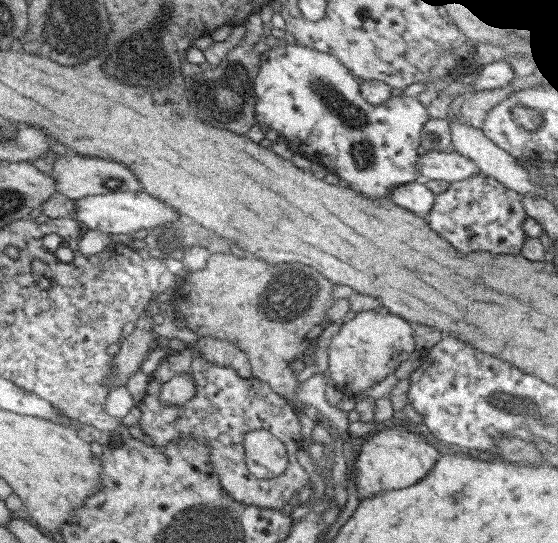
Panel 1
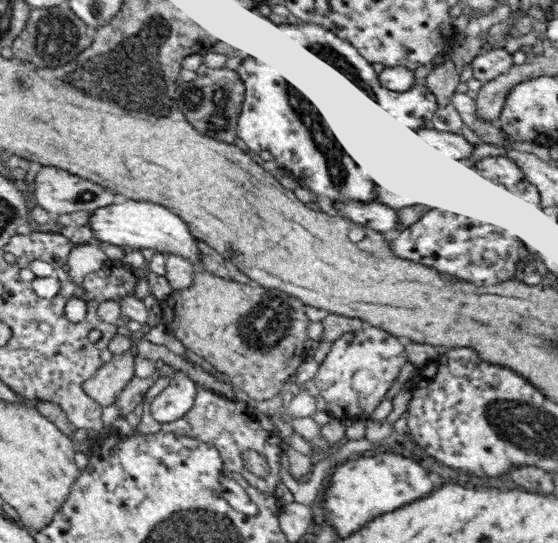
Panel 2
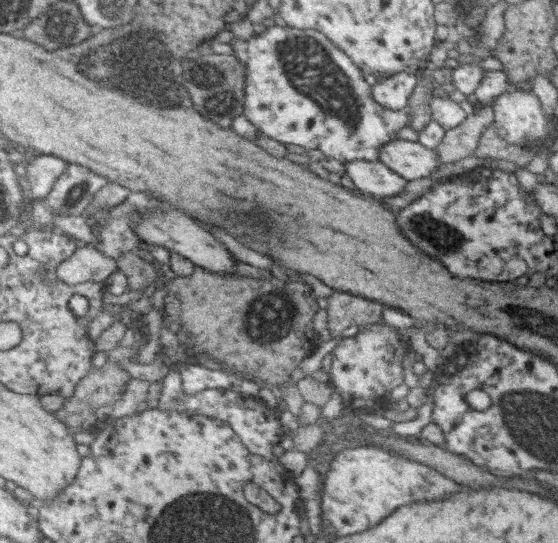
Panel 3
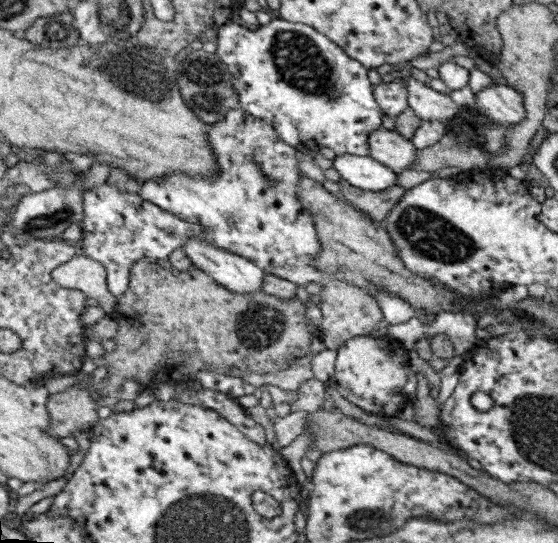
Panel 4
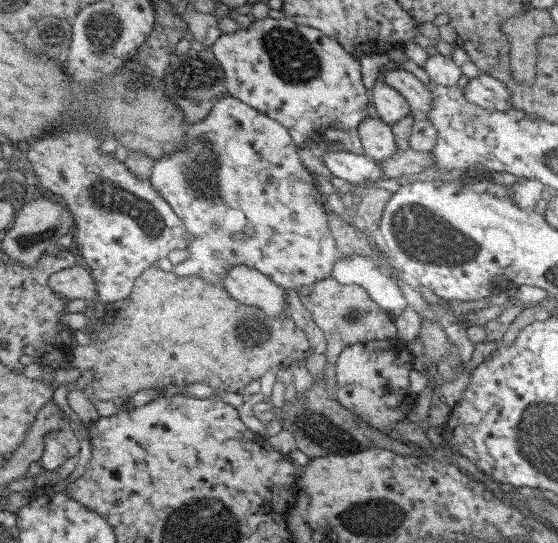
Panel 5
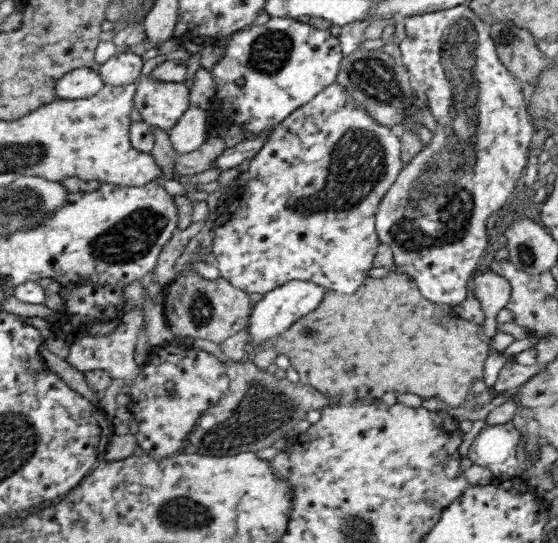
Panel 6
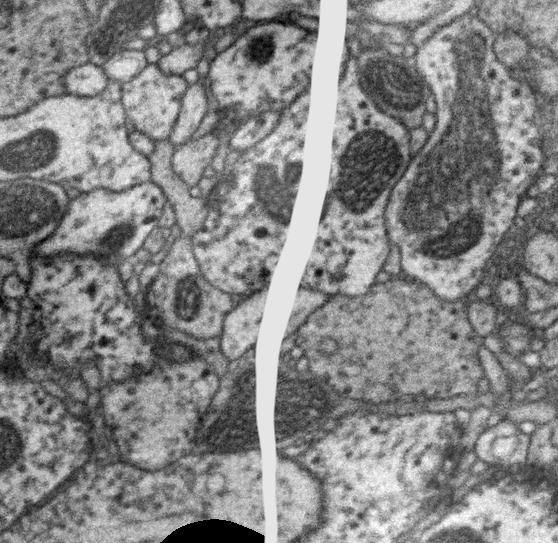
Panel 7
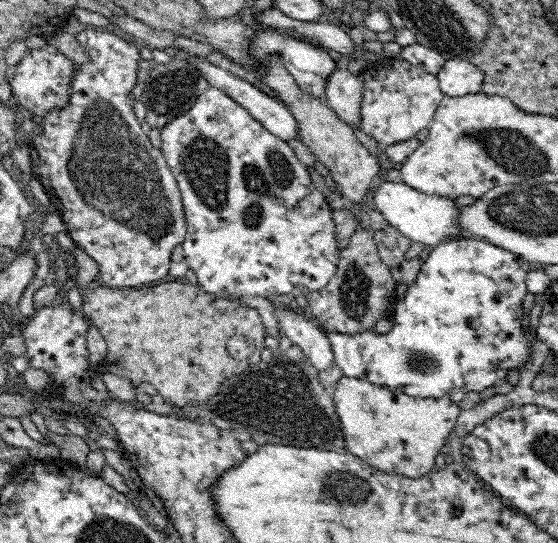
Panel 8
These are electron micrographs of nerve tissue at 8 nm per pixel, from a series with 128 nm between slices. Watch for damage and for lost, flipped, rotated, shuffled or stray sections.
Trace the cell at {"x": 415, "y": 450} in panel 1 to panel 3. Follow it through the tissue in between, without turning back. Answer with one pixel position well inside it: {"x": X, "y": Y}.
{"x": 363, "y": 484}

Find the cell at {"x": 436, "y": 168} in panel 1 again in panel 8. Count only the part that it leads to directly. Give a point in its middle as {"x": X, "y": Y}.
{"x": 343, "y": 93}

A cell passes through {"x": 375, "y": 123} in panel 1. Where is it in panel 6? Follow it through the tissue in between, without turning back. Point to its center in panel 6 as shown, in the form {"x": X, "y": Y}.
{"x": 266, "y": 72}

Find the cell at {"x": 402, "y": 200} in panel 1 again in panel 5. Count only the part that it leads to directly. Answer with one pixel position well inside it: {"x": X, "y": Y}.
{"x": 357, "y": 168}

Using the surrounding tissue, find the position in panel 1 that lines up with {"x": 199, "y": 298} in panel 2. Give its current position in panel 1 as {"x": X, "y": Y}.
{"x": 208, "y": 286}

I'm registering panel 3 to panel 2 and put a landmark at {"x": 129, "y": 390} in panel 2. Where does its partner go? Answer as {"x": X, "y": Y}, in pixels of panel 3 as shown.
{"x": 135, "y": 383}

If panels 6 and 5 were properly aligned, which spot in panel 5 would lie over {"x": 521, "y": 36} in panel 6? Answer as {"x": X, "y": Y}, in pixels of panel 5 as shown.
{"x": 36, "y": 36}

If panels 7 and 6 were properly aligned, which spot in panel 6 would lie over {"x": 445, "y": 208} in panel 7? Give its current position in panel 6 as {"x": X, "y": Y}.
{"x": 432, "y": 207}

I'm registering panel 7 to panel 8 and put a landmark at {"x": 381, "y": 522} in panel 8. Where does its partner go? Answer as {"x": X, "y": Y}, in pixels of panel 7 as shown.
{"x": 170, "y": 522}

